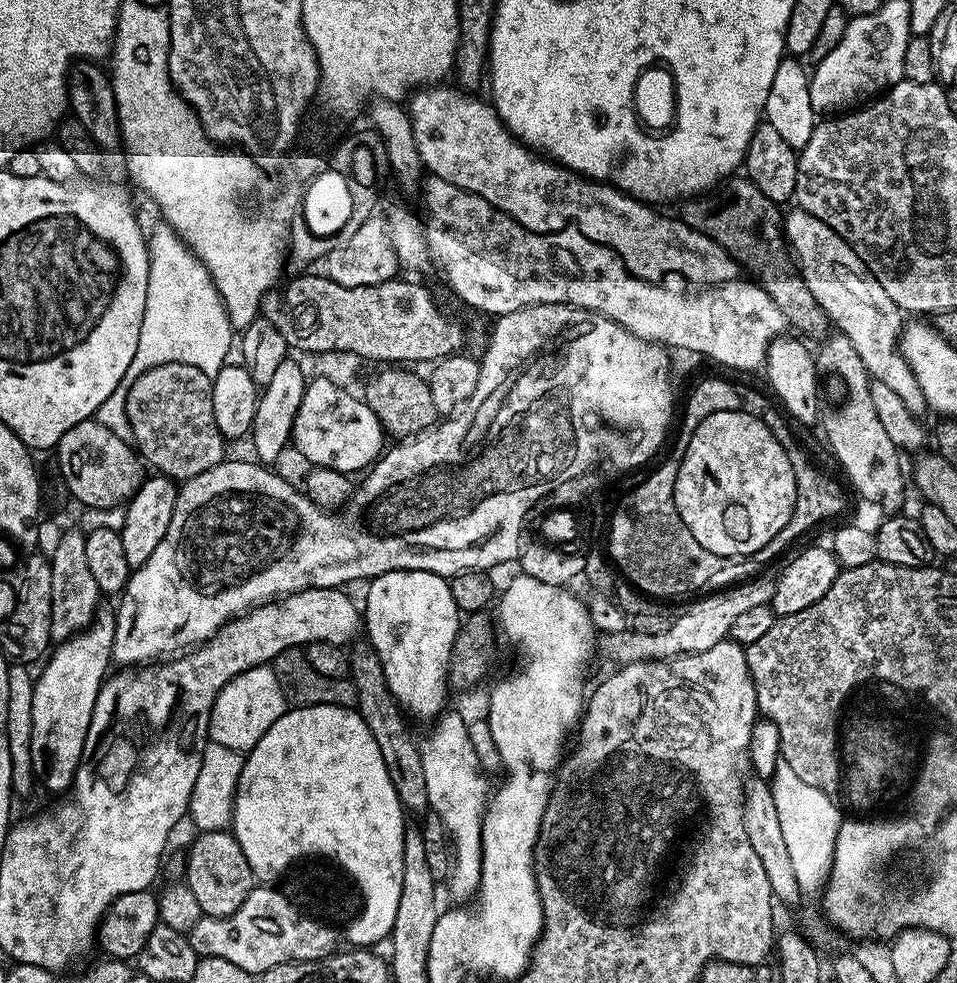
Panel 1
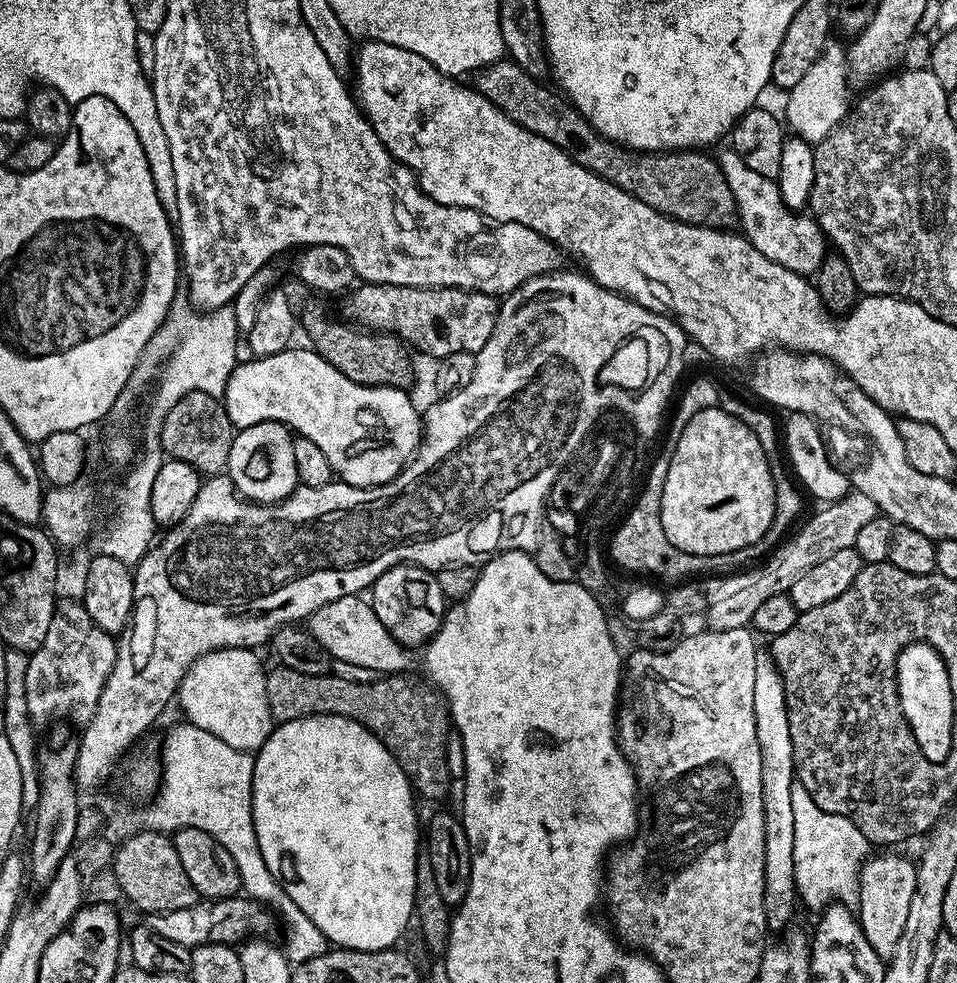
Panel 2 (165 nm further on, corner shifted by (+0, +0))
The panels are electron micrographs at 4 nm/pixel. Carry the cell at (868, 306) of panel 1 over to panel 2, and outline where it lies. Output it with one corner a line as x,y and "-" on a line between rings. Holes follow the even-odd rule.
728,146
718,156
720,170
726,178
726,186
730,186
730,194
734,194
739,231
766,258
778,262
778,266
786,266
786,270
794,270
799,276
811,277
820,267
826,255
826,237
820,225
808,214
797,214
782,202
782,194
777,181
762,178
742,162
736,149

